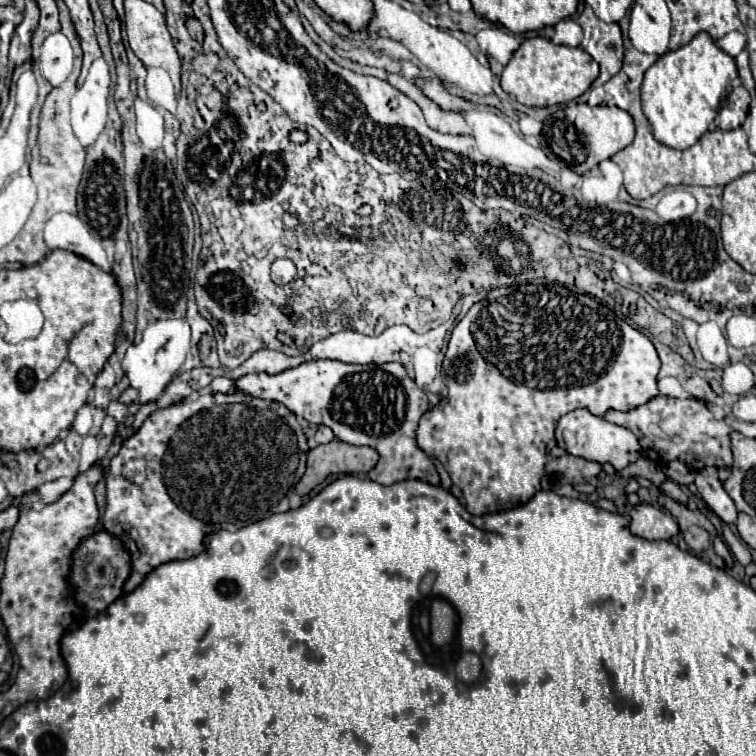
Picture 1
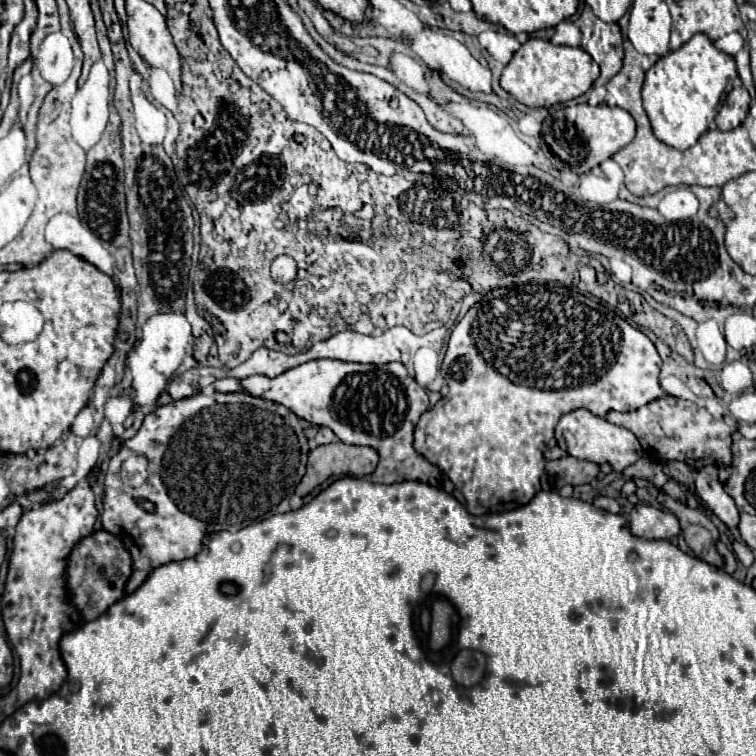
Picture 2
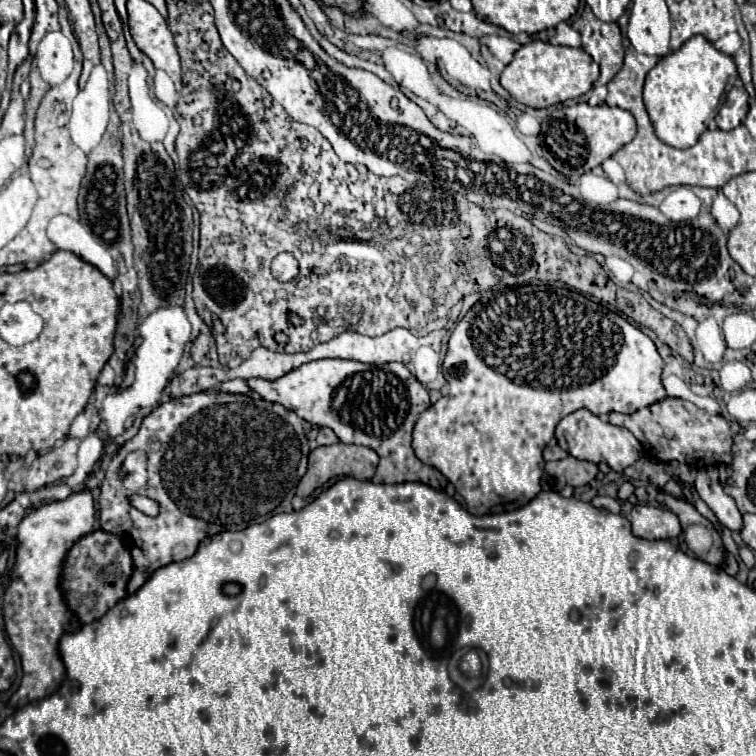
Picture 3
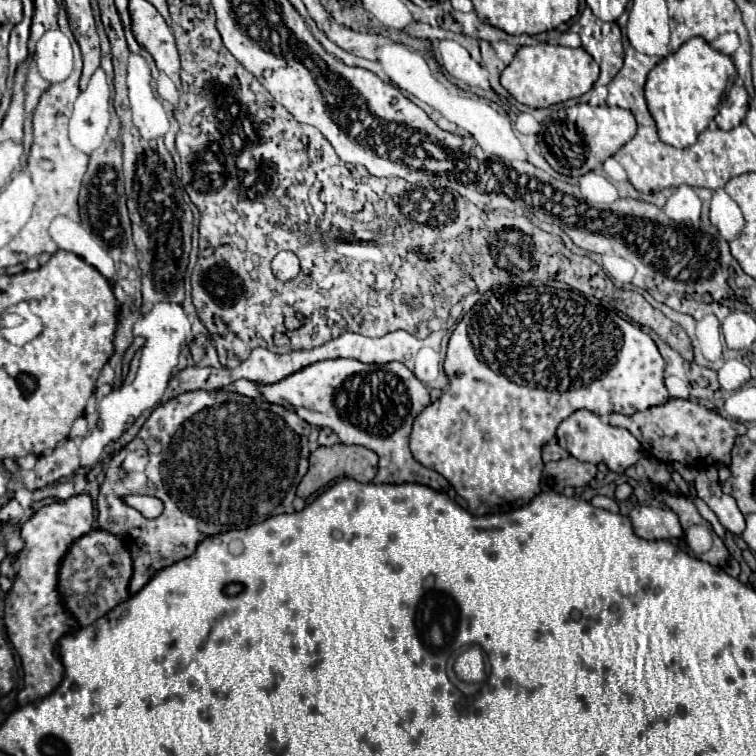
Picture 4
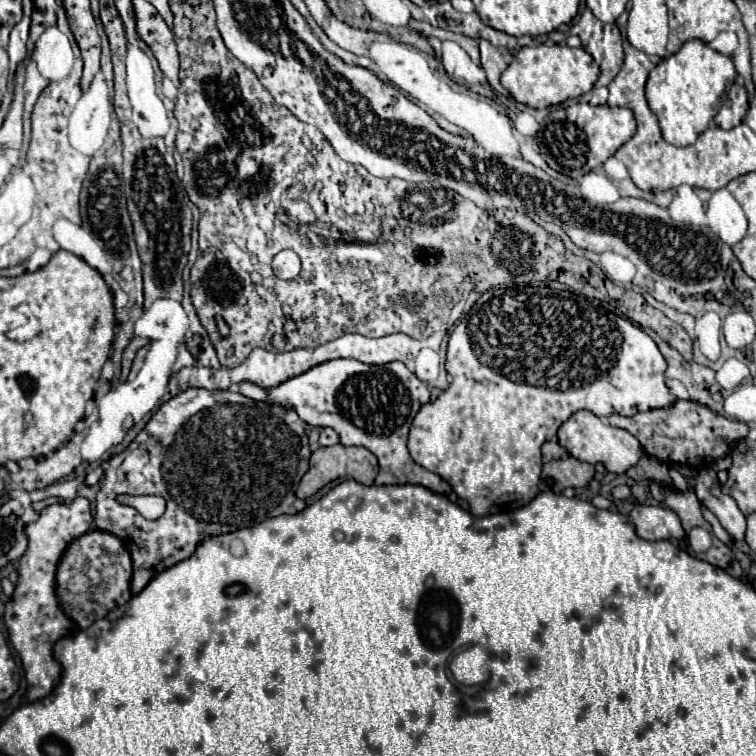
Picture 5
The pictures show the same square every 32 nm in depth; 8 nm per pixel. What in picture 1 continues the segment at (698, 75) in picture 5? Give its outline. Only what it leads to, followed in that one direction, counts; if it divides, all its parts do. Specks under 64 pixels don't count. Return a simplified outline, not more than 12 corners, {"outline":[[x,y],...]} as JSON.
{"outline":[[706,32],[642,82],[654,138],[694,146],[714,122],[734,58]]}

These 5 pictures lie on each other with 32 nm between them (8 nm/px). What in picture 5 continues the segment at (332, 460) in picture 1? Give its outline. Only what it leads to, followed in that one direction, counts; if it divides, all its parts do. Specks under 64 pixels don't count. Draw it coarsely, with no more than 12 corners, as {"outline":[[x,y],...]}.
{"outline":[[334,444],[310,456],[296,496],[338,478],[370,486],[378,460],[362,446]]}

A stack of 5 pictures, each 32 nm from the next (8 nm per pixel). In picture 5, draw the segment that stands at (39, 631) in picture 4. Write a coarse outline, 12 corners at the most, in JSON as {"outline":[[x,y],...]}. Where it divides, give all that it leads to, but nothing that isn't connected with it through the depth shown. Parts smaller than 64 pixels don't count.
{"outline":[[88,498],[46,506],[28,548],[4,622],[22,660],[24,702],[48,696],[54,644],[74,628],[56,568],[94,518]]}

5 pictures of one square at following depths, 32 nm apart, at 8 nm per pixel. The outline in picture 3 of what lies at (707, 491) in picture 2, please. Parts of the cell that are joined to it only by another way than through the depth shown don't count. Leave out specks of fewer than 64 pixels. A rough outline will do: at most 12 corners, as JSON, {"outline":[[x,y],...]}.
{"outline":[[706,466],[694,482],[698,496],[730,530],[742,514],[722,490],[718,468]]}

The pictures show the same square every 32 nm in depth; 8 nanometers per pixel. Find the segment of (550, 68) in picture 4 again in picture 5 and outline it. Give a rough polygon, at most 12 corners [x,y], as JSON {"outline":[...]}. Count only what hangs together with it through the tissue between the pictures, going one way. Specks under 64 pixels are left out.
{"outline":[[524,46],[502,86],[530,108],[586,94],[600,68],[584,48]]}

